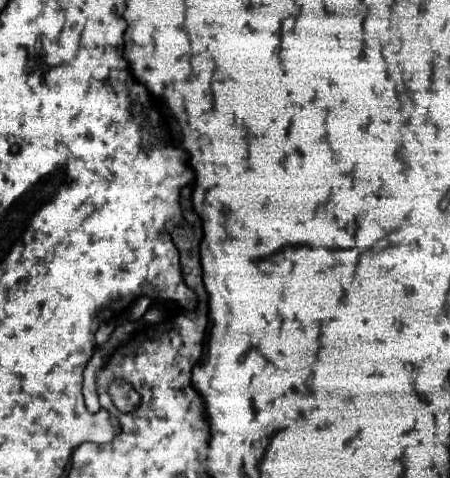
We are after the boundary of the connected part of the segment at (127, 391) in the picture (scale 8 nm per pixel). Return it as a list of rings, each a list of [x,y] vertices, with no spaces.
[[[112,381],[108,385],[108,393],[110,393],[116,409],[122,413],[130,413],[130,411],[138,409],[138,405],[140,405],[140,395],[126,381]]]

